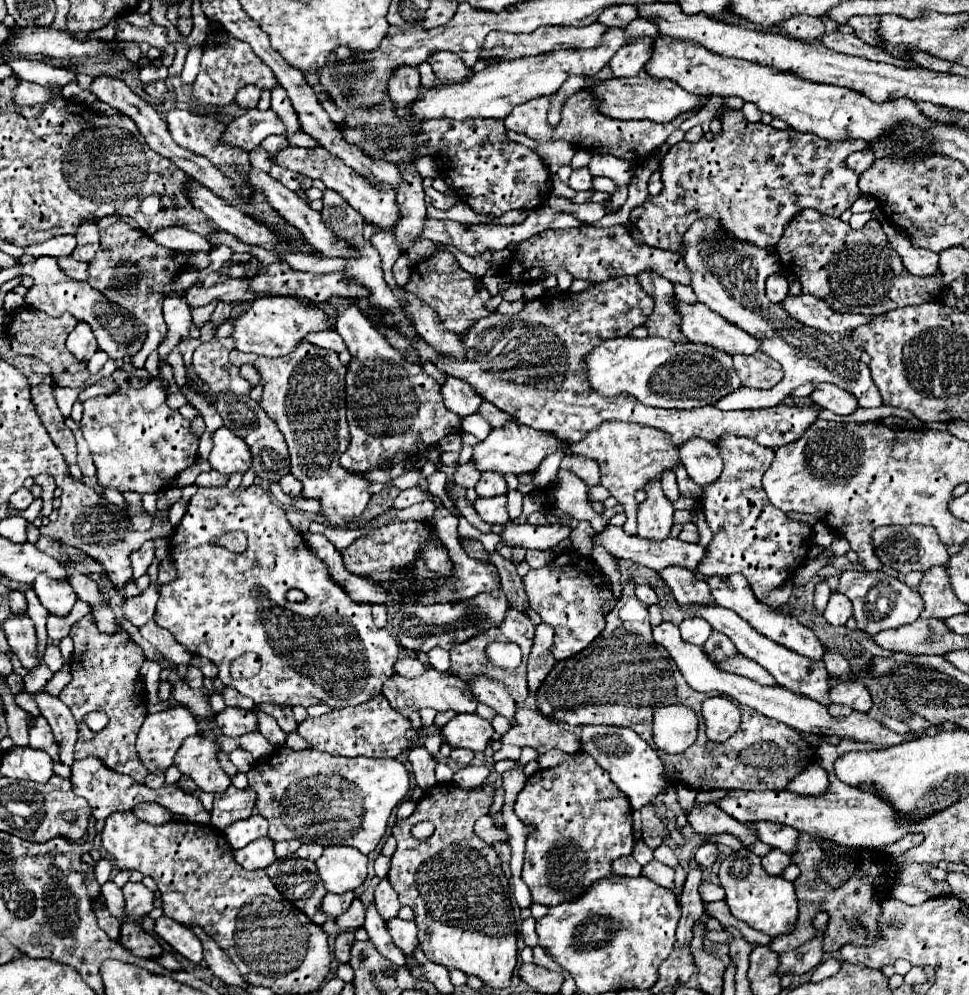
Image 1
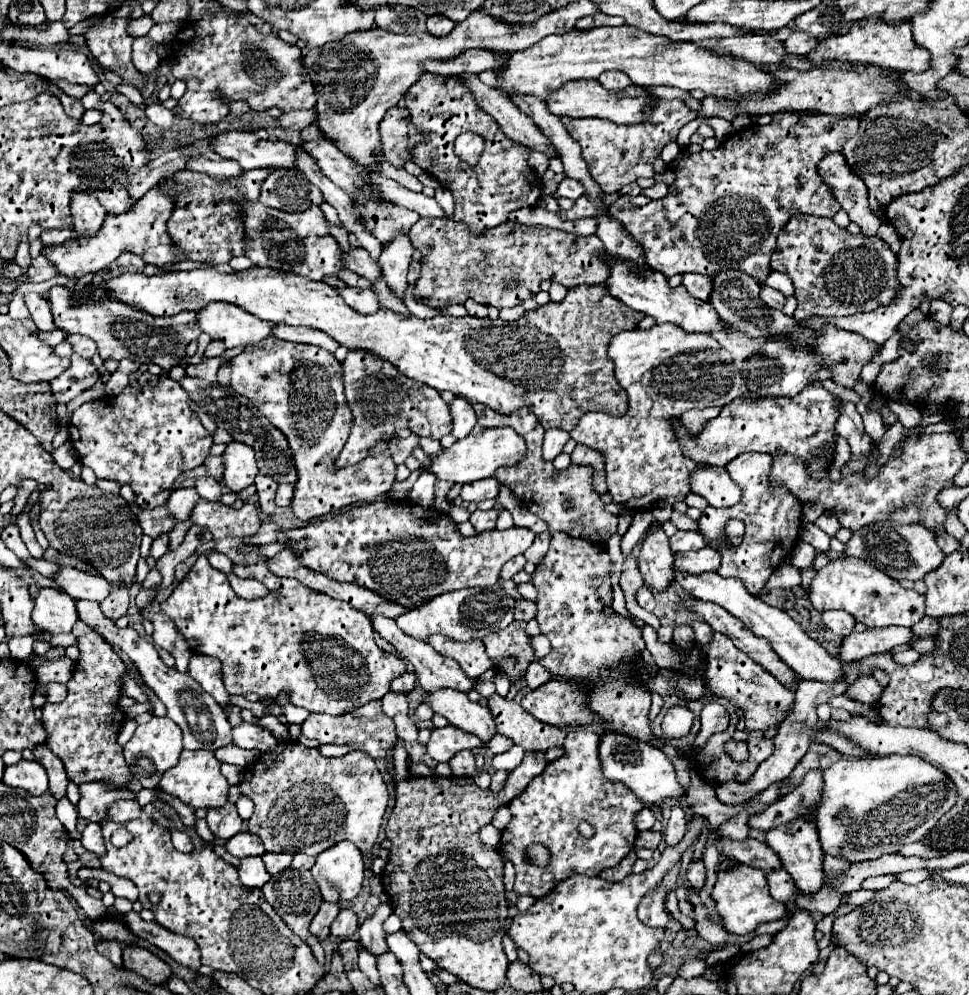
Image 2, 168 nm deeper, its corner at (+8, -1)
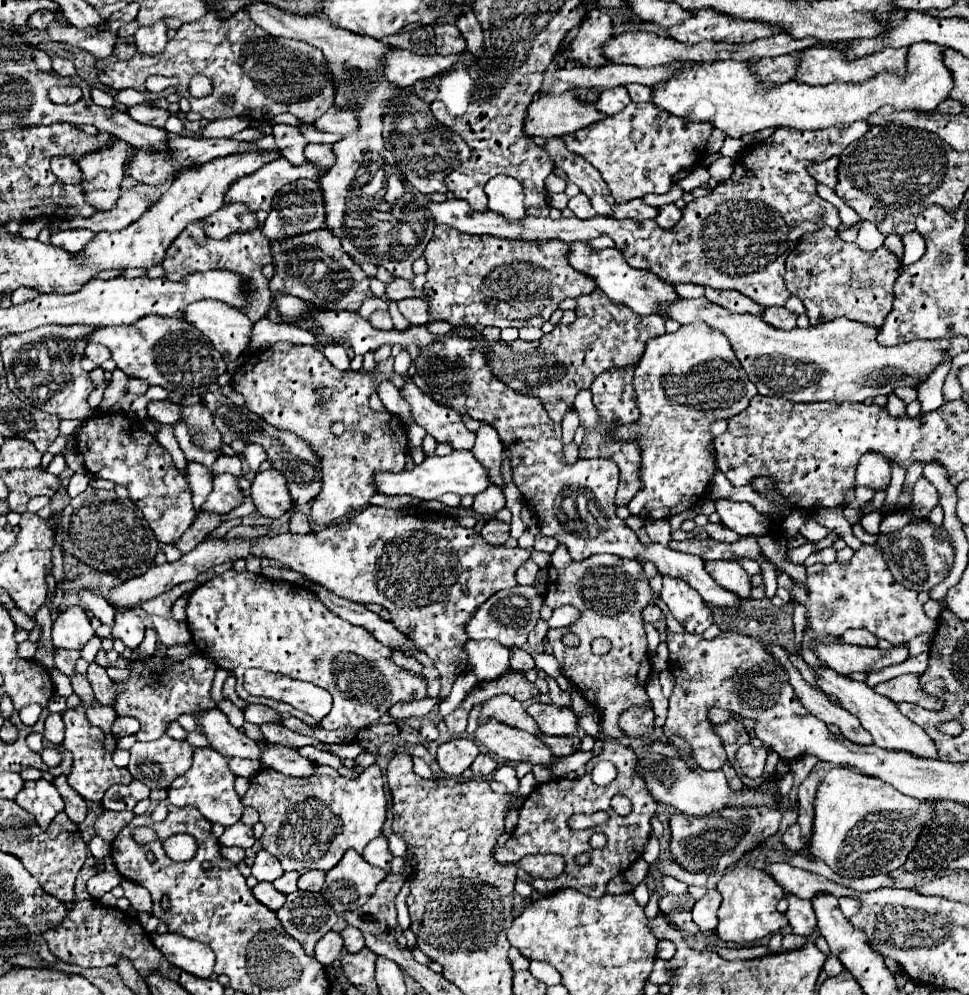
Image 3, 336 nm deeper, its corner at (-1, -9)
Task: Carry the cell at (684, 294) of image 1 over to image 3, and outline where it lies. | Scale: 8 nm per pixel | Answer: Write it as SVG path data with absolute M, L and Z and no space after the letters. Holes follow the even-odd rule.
M676 285L676 293L680 293L682 299L692 299L692 297L702 297L704 295L704 287L700 285Z

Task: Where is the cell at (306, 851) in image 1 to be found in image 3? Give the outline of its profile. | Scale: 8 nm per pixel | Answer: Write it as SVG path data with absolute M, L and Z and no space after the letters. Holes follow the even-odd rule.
M306 871L304 875L300 875L298 879L298 889L300 891L320 891L322 883L324 883L326 873L324 871Z

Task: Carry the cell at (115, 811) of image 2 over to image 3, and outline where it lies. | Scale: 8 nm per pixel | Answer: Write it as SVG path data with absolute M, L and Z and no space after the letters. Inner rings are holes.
M104 811L96 823L96 835L100 835L104 841L112 843L112 839L116 839L116 835L134 819L132 811Z

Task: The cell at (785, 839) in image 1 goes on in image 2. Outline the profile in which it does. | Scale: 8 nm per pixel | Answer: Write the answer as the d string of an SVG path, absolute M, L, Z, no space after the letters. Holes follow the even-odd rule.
M795 819L787 825L779 825L777 829L771 829L767 833L767 845L781 857L785 871L793 877L797 883L797 889L801 889L807 895L817 893L823 887L823 871L821 871L821 861L823 861L823 851L817 835L815 821L811 819Z

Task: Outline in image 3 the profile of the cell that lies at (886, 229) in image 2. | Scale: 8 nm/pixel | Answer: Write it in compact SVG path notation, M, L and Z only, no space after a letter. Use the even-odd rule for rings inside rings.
M912 231L912 233L904 233L904 257L902 257L902 265L912 265L914 261L918 261L924 255L924 239Z

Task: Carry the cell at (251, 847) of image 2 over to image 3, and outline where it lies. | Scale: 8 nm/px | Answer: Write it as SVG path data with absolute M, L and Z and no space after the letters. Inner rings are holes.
M264 849L256 853L254 863L252 863L252 875L258 881L274 881L282 875L282 865L274 855L268 855Z

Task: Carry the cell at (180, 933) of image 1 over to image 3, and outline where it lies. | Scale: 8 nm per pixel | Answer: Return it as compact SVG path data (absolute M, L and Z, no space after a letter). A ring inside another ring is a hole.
M154 935L152 943L156 949L164 953L164 957L170 959L172 965L196 975L196 977L210 977L214 967L214 955L210 947L204 947L204 943L196 943L194 939L184 939L182 935Z

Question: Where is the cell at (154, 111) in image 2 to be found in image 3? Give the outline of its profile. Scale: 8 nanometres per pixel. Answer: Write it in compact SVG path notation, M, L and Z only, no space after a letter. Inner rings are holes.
M132 105L126 109L128 115L138 121L138 123L146 123L146 125L152 125L152 127L164 127L170 113L164 111L164 109L158 109L158 107L148 107L148 105Z

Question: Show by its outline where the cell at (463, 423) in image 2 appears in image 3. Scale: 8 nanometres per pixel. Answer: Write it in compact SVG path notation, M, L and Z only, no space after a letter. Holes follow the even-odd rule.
M480 423L480 429L476 431L476 443L470 449L472 455L484 463L492 471L492 483L502 485L500 479L500 461L502 461L502 441L496 435L496 429L488 423Z

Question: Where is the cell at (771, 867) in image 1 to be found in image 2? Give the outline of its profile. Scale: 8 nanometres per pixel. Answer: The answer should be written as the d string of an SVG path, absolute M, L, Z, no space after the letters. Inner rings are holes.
M777 869L773 873L767 875L767 881L769 881L769 891L773 895L773 899L779 899L779 903L789 903L795 899L795 881L791 879L791 875L787 875L787 871L783 869Z

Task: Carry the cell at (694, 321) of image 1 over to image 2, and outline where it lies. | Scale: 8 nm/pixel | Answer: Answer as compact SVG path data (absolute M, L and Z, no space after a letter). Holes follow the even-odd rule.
M607 251L603 253L603 259L607 259L607 265L611 267L611 275L605 281L607 291L615 299L625 303L627 307L653 317L657 323L679 325L681 329L685 329L689 333L711 335L711 333L721 331L717 311L713 311L713 307L709 303L699 303L699 299L687 295L687 289L683 285L671 287L665 275L659 275L659 271L651 271L651 269L647 269L647 275L639 277L639 275L635 275L635 271L631 271L627 267L627 263L623 263L623 259L619 261L619 259L615 259L615 255L607 255Z

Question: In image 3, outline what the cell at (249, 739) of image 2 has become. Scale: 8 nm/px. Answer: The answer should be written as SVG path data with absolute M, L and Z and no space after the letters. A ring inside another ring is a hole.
M274 743L266 745L266 749L262 749L260 761L264 767L276 769L290 777L312 775L312 767L314 767L314 763L304 759L296 749L284 747L284 745L274 745Z

